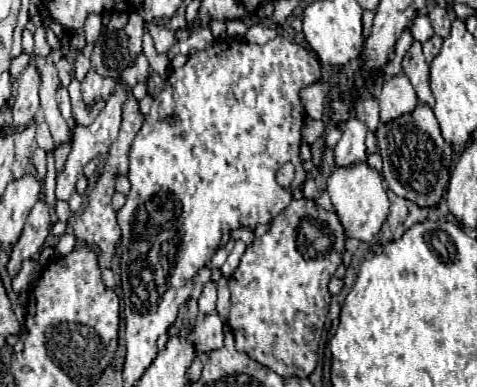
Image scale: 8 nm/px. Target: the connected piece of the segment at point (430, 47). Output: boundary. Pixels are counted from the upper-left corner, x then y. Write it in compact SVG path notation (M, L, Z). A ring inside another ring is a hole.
M434 35L434 37L430 37L422 47L424 47L424 57L426 57L426 61L428 61L428 63L432 63L432 59L440 53L442 39L440 39L438 35Z

